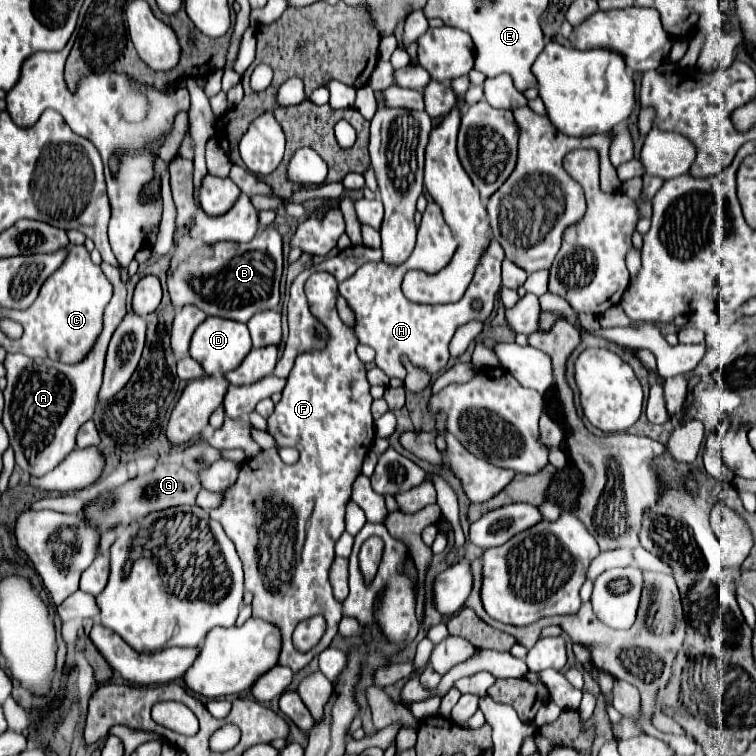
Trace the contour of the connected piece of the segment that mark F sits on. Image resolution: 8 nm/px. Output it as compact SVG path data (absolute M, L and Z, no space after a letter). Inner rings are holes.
M313 272L305 282L305 294L313 316L319 318L319 322L325 322L329 340L323 350L303 352L295 360L281 392L281 400L267 418L267 432L275 438L275 448L261 450L257 456L245 460L235 484L223 490L221 504L209 510L209 516L223 526L243 562L244 588L253 594L253 618L261 618L279 628L279 664L293 672L299 672L313 656L329 648L337 634L339 620L343 618L341 602L335 600L329 584L329 566L335 558L335 542L345 532L343 516L351 498L351 484L361 474L363 458L375 438L371 418L373 398L369 394L367 370L355 354L359 340L355 332L341 322L335 308L339 294L337 280L327 272ZM283 446L291 446L299 452L299 460L295 464L285 464L279 458L279 448ZM305 510L311 510L309 532L307 526L301 526L301 514L305 514ZM301 530L305 530L305 542L297 556L297 534L301 534ZM257 552L261 554L261 562ZM289 578L293 578L291 584ZM315 614L323 614L327 618L327 632L319 646L301 654L293 648L291 634L301 620Z

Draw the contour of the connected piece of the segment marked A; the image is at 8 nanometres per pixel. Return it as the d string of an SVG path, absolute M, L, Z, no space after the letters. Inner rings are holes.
M101 262L103 274L113 284L111 302L103 314L103 330L89 350L89 354L77 364L63 364L55 360L29 358L23 354L7 354L7 388L5 388L5 412L3 426L9 434L11 448L15 450L17 466L31 476L45 476L51 472L73 448L75 434L81 424L85 424L95 410L97 394L101 388L107 348L113 330L125 316L125 286L121 286L121 278L117 268Z

